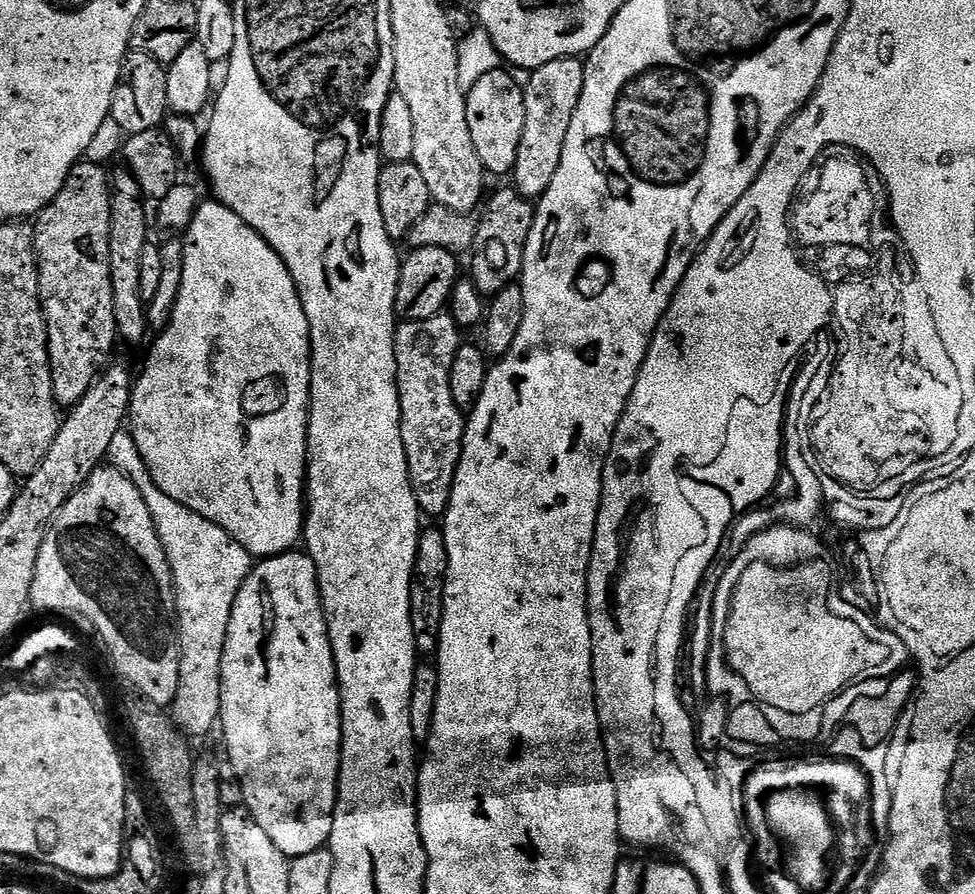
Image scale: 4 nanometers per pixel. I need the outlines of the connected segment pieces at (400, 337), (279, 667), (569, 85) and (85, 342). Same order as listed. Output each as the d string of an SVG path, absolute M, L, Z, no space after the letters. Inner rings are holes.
M451 314L409 320L397 323L396 326L394 354L402 446L406 450L412 489L425 517L440 518L448 511L464 445L466 416L454 402L452 393L454 354L458 354L462 343L460 332L461 325L457 324Z
M304 550L284 552L281 556L261 559L253 567L244 585L240 587L238 598L230 618L226 634L226 646L222 654L222 698L220 699L219 727L224 727L224 744L228 747L231 767L244 780L246 807L252 817L266 830L274 841L274 846L288 857L310 854L310 850L325 847L334 826L336 809L336 783L340 781L340 747L342 746L342 706L340 705L340 683L336 677L336 663L332 653L332 643L328 637L328 623L324 617L324 599L320 597L320 579L311 556Z
M575 56L558 58L554 62L546 62L546 66L535 69L532 76L523 85L526 102L526 126L522 126L522 142L518 142L518 158L510 173L511 183L517 192L525 198L535 201L544 196L554 182L554 173L558 170L558 162L562 162L562 146L566 146L566 134L570 134L570 122L574 122L574 110L578 110L578 102L582 98L584 85L584 60Z
M75 164L60 193L39 213L35 221L36 257L40 305L48 331L48 353L52 367L52 385L56 402L61 406L76 404L113 363L112 351L118 345L114 322L114 290L110 284L110 212L112 186L105 165Z

